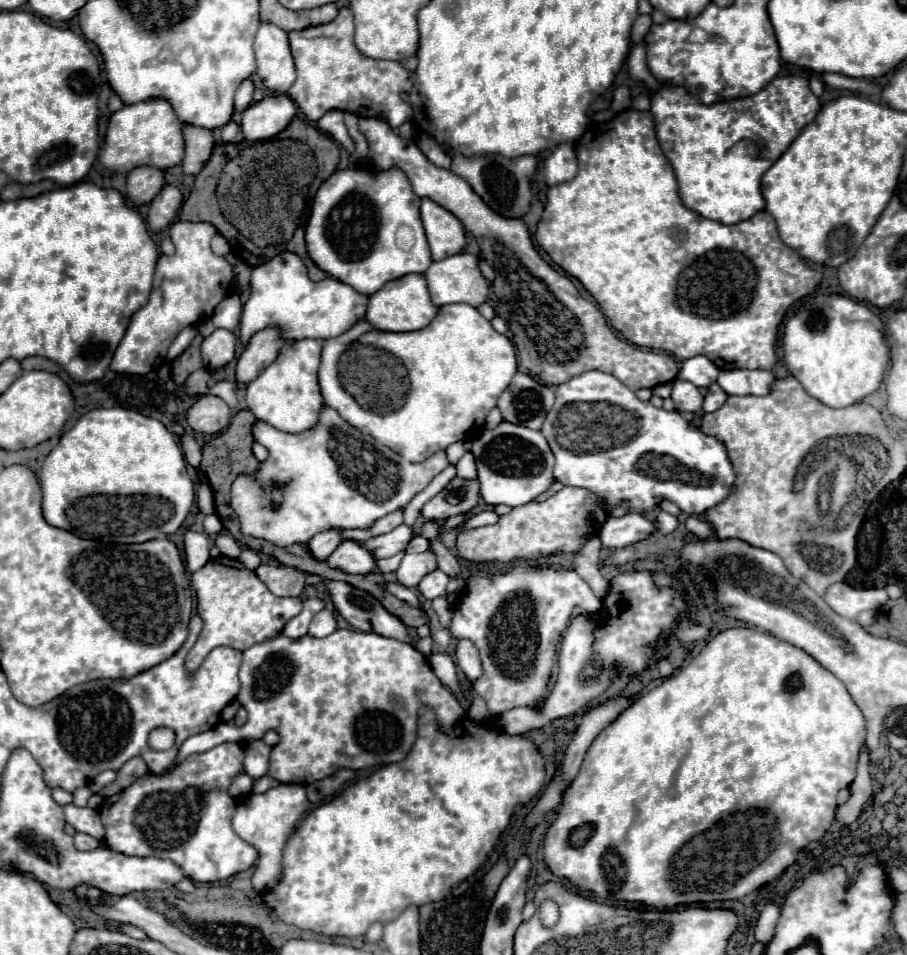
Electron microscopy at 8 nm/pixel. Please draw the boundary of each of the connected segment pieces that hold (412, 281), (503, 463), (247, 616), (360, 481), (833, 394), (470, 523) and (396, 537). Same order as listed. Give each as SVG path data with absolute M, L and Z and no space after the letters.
M406 274L402 278L390 280L382 290L370 296L368 302L368 312L366 320L376 328L376 330L388 330L388 332L412 332L412 330L422 330L432 322L436 316L436 306L430 302L428 286L424 274Z
M502 422L494 430L482 430L482 434L472 442L472 454L476 456L478 480L482 484L480 494L486 504L506 504L512 508L522 506L548 492L554 484L554 454L546 438L542 432L530 430L522 424Z
M226 556L208 560L202 570L192 574L192 588L196 590L198 600L198 616L204 622L204 628L194 644L194 648L186 656L186 670L194 674L204 658L216 646L232 646L236 650L246 650L266 638L276 638L284 624L302 610L302 598L282 598L274 596L268 586L256 576L256 572L242 566L240 560L232 560Z
M326 404L320 410L318 422L304 432L290 434L256 420L252 434L256 442L268 448L270 456L262 462L260 470L254 476L238 476L238 480L232 484L232 508L240 516L244 534L264 538L278 546L290 546L298 542L308 544L314 534L330 528L370 528L378 518L404 508L418 492L422 492L430 484L430 480L438 472L442 472L450 464L446 452L436 452L420 464L408 462L390 448L380 446L372 436L356 430L334 408Z
M842 294L814 296L784 324L784 362L804 390L830 408L846 408L878 390L890 350L880 318L862 302Z
M478 512L478 514L470 514L466 516L466 520L462 522L462 528L464 530L472 530L472 528L480 528L480 526L488 526L488 524L494 524L498 522L498 514L496 512Z
M402 524L402 526L394 528L388 534L382 534L382 536L376 536L376 538L366 540L364 546L372 552L372 556L376 560L390 558L390 556L406 550L406 546L408 546L408 542L410 542L412 536L414 536L414 530L410 526L406 526L406 524Z

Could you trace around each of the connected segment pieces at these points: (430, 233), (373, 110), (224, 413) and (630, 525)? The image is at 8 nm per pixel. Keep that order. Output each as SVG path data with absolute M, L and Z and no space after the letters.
M423 198L420 216L432 250L432 260L442 260L450 254L462 252L466 244L466 234L464 226L458 218L454 218L454 214L450 214L446 208L438 206L430 198Z
M340 8L338 16L328 24L290 32L290 48L298 76L286 94L310 122L316 122L328 110L352 112L360 118L384 118L392 128L412 120L412 106L402 96L410 94L416 72L406 70L400 62L364 56L354 44L354 16L350 8Z
M202 394L188 410L188 424L204 434L222 432L230 422L232 410L228 404L212 394Z
M630 512L622 518L610 516L598 536L600 536L602 548L620 550L650 538L654 532L656 532L656 524L652 520L648 520L644 514Z

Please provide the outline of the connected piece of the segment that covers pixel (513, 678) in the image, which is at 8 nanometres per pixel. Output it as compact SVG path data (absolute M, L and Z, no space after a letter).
M470 566L468 584L460 598L454 606L452 634L470 638L480 650L484 674L472 686L486 700L490 712L542 704L562 630L566 630L574 606L580 604L588 612L602 608L602 602L574 570L554 568L512 568L506 574L496 574Z

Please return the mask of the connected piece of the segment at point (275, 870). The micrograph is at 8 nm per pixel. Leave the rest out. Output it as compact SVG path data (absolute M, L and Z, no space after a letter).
M280 784L278 788L270 788L264 794L252 794L238 804L238 810L232 818L232 828L242 840L246 840L260 852L258 868L252 876L252 886L258 894L264 894L266 890L270 890L270 886L278 884L278 878L282 878L282 850L286 846L286 838L294 834L296 824L308 810L308 806L310 802L302 784Z

